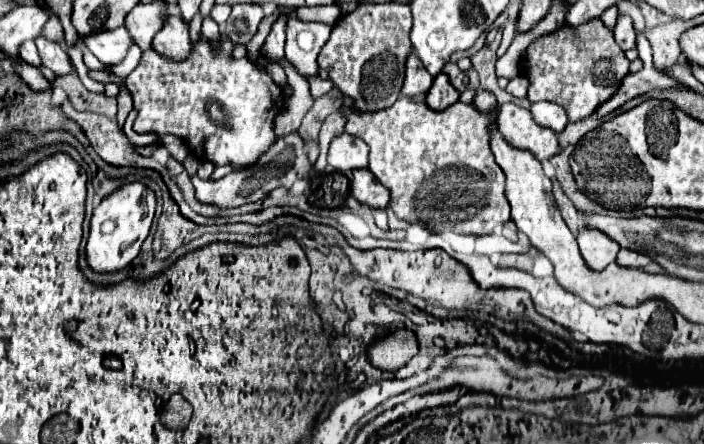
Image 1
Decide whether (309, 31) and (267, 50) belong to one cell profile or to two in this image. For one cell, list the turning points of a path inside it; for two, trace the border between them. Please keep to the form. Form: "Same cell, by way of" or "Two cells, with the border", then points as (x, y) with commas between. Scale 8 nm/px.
Two cells, with the border (285, 59), (285, 29), (287, 19), (290, 17)

